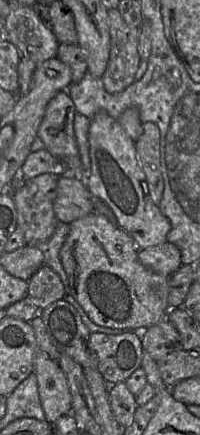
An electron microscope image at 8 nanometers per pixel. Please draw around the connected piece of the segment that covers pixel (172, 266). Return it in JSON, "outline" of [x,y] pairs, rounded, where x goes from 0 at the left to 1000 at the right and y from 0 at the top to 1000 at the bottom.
{"outline":[[[850,556],[695,572],[700,602],[785,630],[850,637],[910,609],[890,568]]]}

